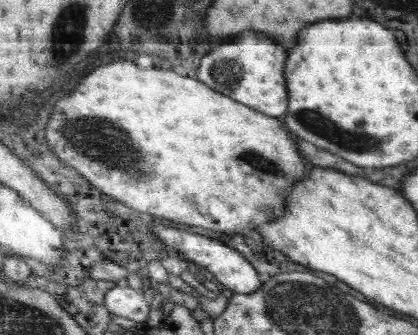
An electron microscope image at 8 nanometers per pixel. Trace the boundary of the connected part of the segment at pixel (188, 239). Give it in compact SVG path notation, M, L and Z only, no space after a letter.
M155 226L157 236L163 240L163 244L177 249L179 254L187 259L190 263L201 264L211 272L221 284L224 284L233 293L249 294L260 290L261 280L255 272L255 268L237 252L231 250L229 246L221 244L219 240L211 240L187 230L179 230L179 228L165 228L165 226Z

